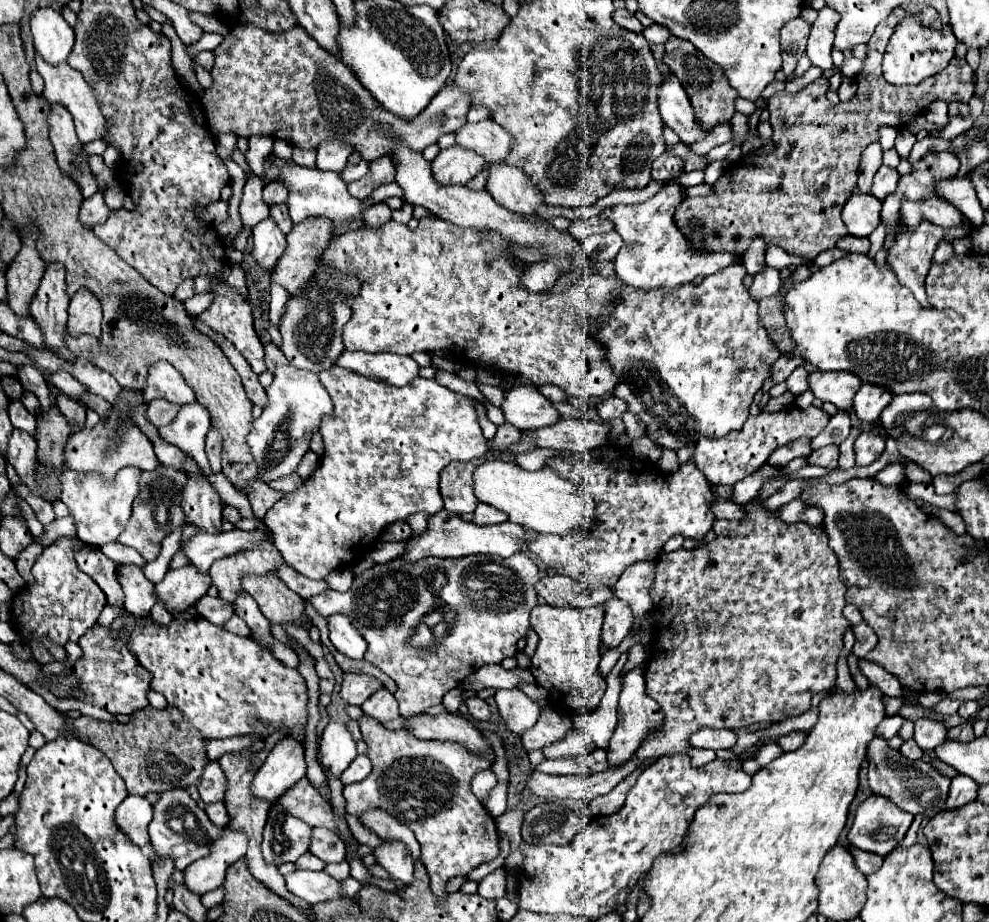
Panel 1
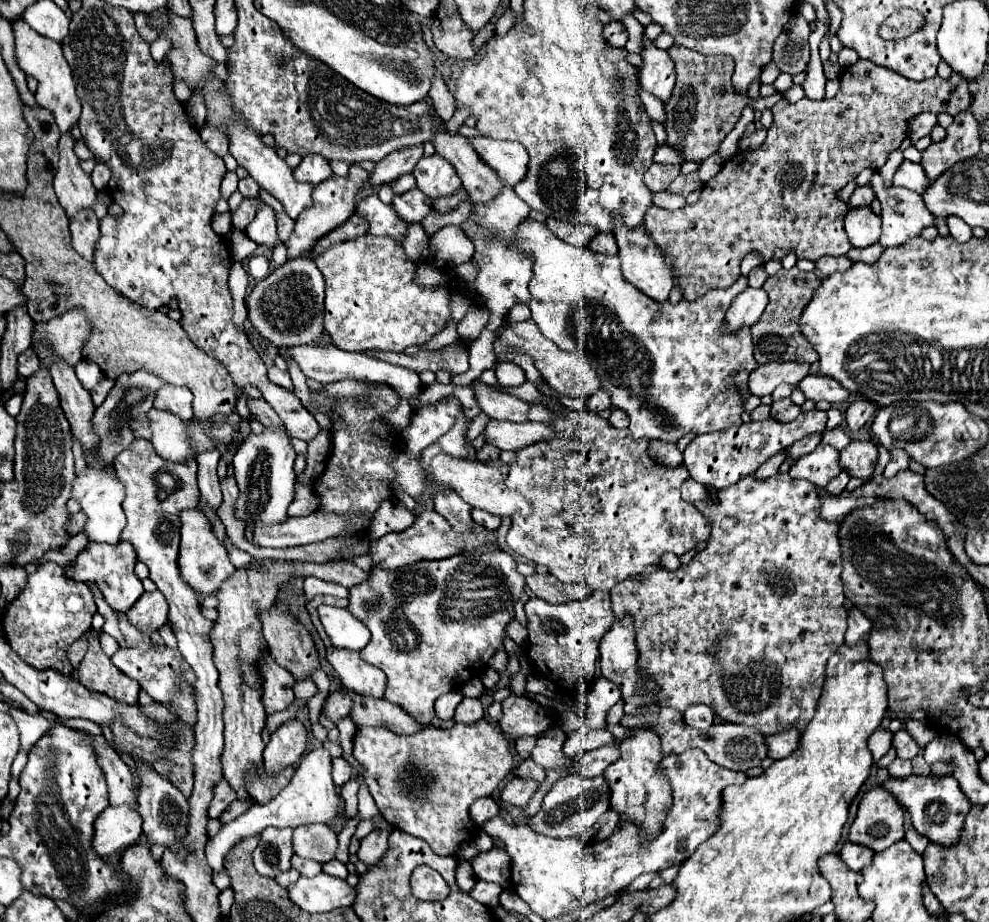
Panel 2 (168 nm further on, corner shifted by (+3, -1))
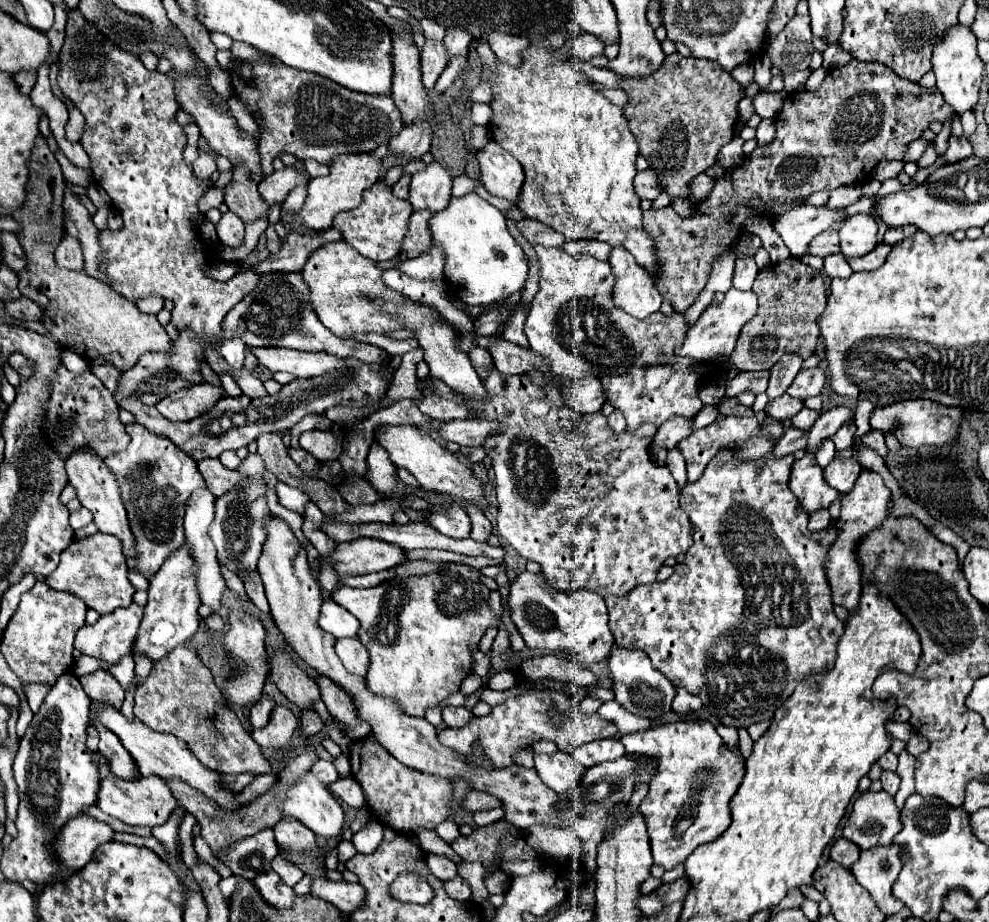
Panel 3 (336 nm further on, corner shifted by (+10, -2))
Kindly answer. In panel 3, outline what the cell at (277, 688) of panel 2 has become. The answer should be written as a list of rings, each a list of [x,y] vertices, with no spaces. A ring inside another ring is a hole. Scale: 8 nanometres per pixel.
[[[262,694],[262,698],[250,708],[250,722],[254,728],[264,728],[270,720],[270,714],[272,714],[272,708],[276,706],[276,700]]]

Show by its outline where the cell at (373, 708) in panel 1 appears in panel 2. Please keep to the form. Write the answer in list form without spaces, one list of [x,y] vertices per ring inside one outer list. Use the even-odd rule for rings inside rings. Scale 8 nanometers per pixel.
[[[327,647],[327,661],[337,671],[343,687],[361,695],[383,697],[387,683],[385,673],[379,667],[365,663],[359,651]]]

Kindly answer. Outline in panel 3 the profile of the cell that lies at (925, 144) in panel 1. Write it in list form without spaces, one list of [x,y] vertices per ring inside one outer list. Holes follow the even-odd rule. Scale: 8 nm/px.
[[[950,136],[948,138],[948,148],[946,152],[942,154],[942,158],[946,162],[958,162],[958,160],[964,160],[972,156],[972,146],[966,138],[956,138],[956,136]]]

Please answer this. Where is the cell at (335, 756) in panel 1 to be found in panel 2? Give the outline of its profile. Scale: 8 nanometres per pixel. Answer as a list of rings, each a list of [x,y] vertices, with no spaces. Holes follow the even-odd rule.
[[[319,747],[319,749],[313,749],[311,753],[307,753],[301,759],[301,765],[297,767],[291,783],[277,797],[273,797],[265,805],[255,803],[245,815],[223,825],[223,829],[219,831],[219,835],[215,839],[209,839],[207,849],[205,849],[209,867],[213,871],[219,871],[223,867],[225,853],[239,839],[257,835],[269,825],[271,827],[293,827],[295,829],[299,825],[309,825],[309,823],[331,823],[337,817],[339,817],[339,795],[337,795],[337,789],[335,789],[335,783],[333,783],[333,777],[331,777],[331,757],[323,747]]]

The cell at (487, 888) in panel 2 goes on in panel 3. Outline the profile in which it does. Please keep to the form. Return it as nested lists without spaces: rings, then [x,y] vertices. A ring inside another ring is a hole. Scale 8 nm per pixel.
[[[454,878],[454,880],[448,880],[448,882],[444,882],[444,888],[446,888],[448,896],[452,896],[454,900],[468,902],[468,900],[472,898],[472,886],[470,886],[464,878]]]

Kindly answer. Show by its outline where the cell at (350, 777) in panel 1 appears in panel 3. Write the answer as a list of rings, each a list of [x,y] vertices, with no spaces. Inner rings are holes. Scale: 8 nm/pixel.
[[[316,760],[316,764],[312,766],[312,772],[324,784],[332,784],[332,782],[338,780],[338,772],[336,772],[336,768],[334,768],[334,764],[330,760]]]

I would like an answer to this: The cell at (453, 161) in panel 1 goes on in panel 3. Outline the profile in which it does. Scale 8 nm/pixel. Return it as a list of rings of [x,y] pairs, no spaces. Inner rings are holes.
[[[438,162],[426,164],[424,170],[412,174],[410,182],[410,204],[414,210],[440,212],[450,202],[452,176]]]

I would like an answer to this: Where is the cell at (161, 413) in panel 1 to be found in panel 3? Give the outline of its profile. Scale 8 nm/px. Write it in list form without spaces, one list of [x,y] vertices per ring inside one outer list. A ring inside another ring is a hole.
[[[64,366],[58,368],[58,376],[52,382],[52,396],[50,396],[48,410],[50,412],[46,416],[48,420],[44,424],[44,430],[48,432],[52,446],[64,458],[74,450],[74,446],[92,448],[98,456],[106,458],[110,454],[124,450],[130,444],[126,426],[118,418],[120,412],[118,404],[90,370],[86,370],[84,374],[72,374]]]

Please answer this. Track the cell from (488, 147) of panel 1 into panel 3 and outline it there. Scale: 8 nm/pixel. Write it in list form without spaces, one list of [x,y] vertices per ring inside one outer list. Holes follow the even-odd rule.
[[[488,142],[476,152],[476,158],[480,162],[480,180],[486,190],[516,204],[524,182],[522,164],[496,142]]]

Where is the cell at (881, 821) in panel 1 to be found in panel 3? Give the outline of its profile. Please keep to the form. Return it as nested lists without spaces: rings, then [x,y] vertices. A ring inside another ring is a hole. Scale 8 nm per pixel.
[[[880,790],[880,792],[864,792],[860,794],[860,798],[854,802],[852,806],[852,814],[844,826],[844,838],[858,844],[862,850],[868,850],[872,846],[886,846],[886,844],[892,844],[894,836],[902,830],[902,824],[900,824],[900,814],[898,814],[898,808],[894,804],[894,796],[890,796],[888,792]]]

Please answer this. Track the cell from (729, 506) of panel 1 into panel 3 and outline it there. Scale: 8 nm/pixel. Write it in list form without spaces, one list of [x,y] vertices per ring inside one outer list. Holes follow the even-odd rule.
[[[676,448],[668,452],[668,458],[666,458],[666,466],[670,468],[670,472],[672,472],[672,476],[674,476],[676,484],[682,488],[682,486],[688,482],[688,480],[686,480],[686,462],[684,462],[682,454],[680,454]]]

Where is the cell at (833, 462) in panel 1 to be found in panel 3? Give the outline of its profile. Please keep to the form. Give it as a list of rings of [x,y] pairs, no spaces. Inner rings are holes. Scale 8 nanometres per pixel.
[[[806,452],[800,460],[794,462],[792,476],[790,476],[790,488],[808,514],[820,508],[828,508],[832,500],[838,496],[834,488],[828,488],[822,468],[818,466],[816,456],[810,452]]]

